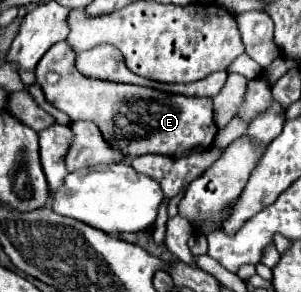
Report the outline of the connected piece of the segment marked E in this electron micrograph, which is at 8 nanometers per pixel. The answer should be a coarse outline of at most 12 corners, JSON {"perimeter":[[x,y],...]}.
{"perimeter":[[67,41],[35,75],[131,157],[213,145],[211,99],[89,79]]}

